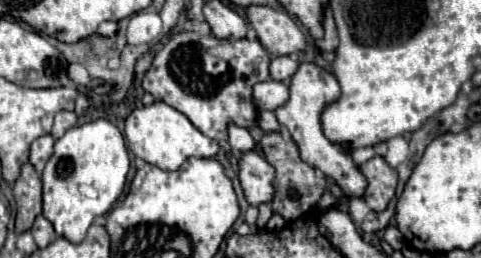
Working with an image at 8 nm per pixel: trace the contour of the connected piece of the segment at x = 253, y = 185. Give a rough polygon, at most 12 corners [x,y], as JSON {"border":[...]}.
{"border":[[259,152],[239,158],[239,184],[249,204],[273,196],[273,166]]}

